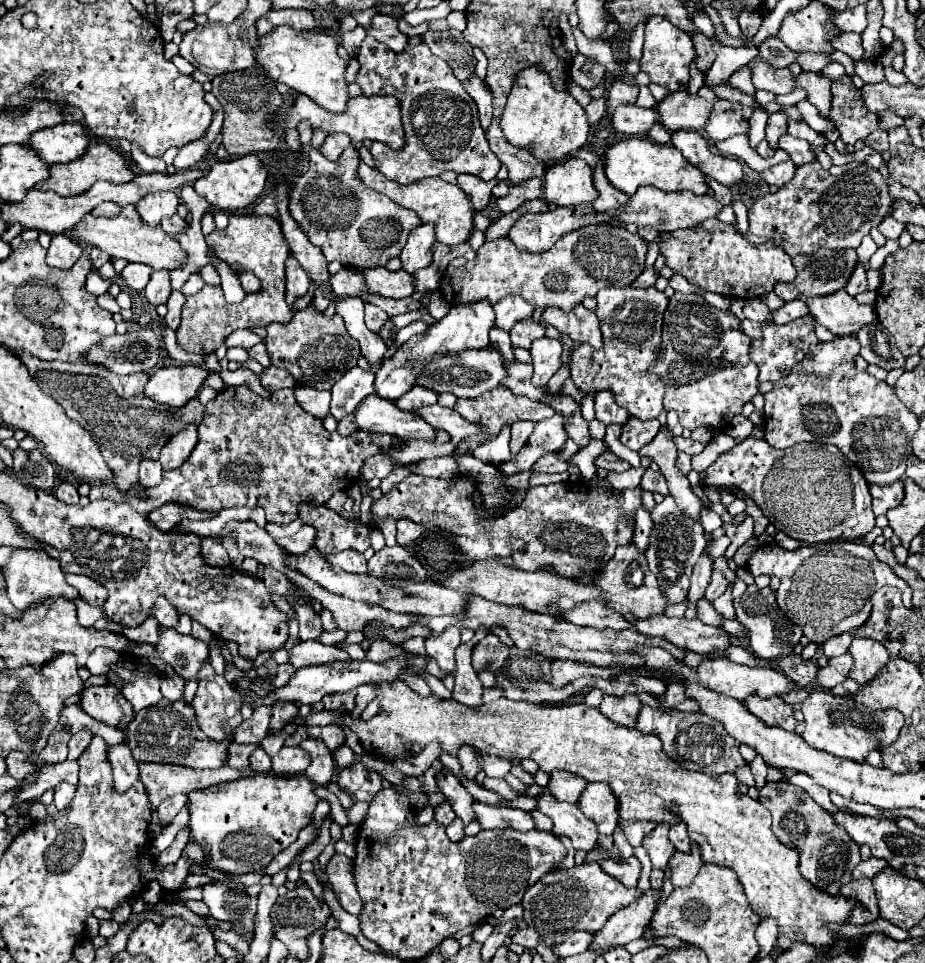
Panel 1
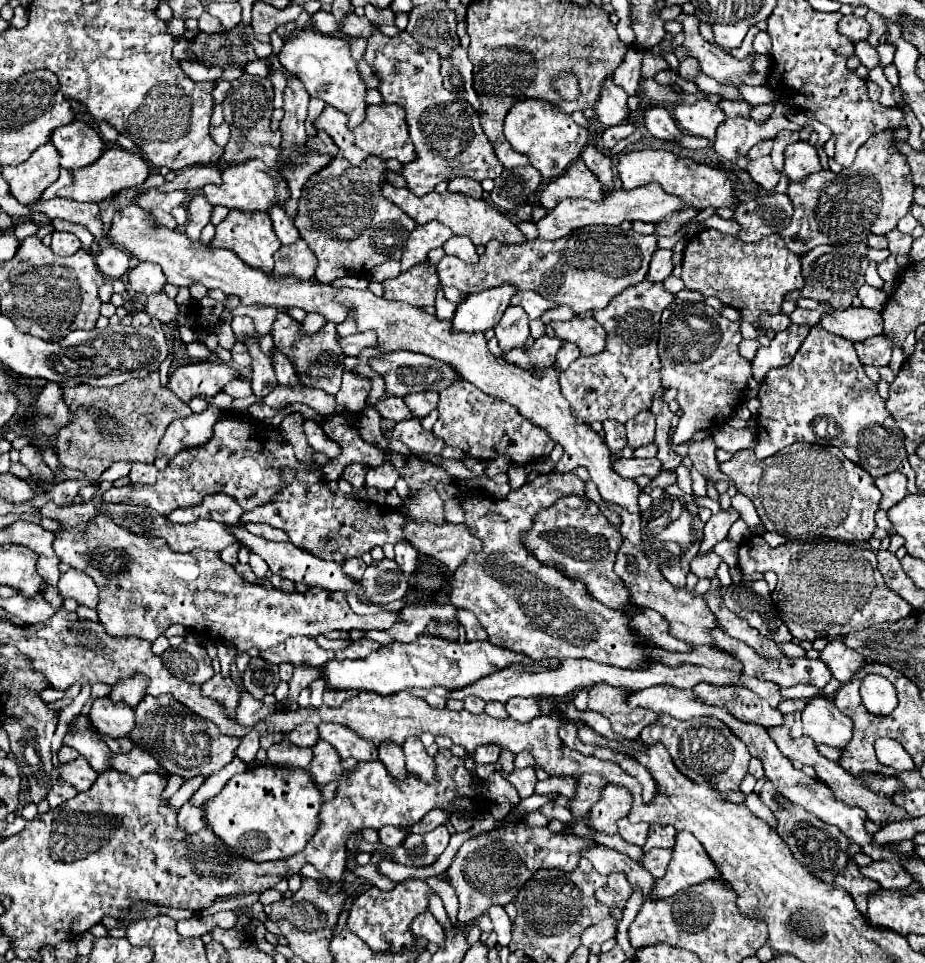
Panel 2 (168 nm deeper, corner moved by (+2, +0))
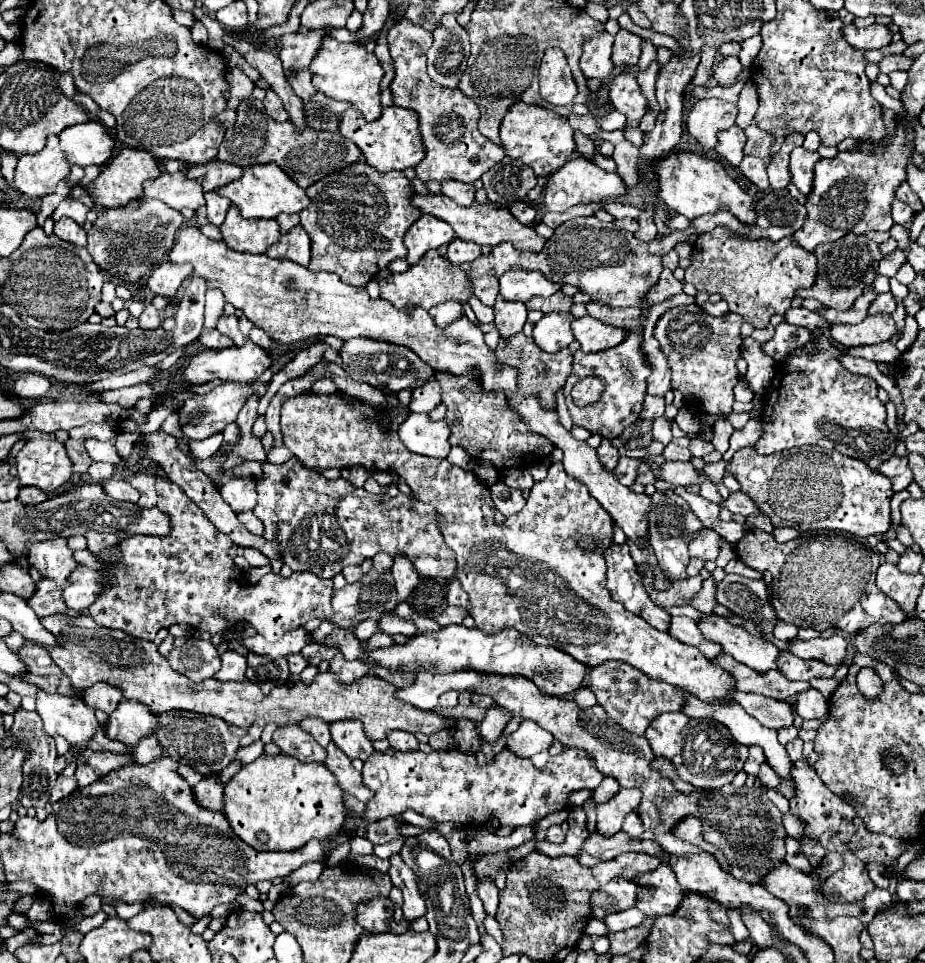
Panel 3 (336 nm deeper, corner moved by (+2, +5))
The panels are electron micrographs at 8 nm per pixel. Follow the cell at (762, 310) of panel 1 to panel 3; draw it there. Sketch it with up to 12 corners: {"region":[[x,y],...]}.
{"region":[[807,308],[787,310],[785,322],[819,328],[829,336],[829,324]]}

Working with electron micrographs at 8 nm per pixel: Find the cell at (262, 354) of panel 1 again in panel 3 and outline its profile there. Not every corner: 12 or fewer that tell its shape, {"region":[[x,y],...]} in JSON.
{"region":[[203,330],[199,342],[207,348],[235,346],[217,330]]}

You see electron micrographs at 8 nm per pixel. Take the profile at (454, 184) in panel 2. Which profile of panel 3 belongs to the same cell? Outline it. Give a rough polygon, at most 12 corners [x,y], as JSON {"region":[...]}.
{"region":[[459,180],[441,182],[443,194],[457,204],[475,200],[475,186]]}

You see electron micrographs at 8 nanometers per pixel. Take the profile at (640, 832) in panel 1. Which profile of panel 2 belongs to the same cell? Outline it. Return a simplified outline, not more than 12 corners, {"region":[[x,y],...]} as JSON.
{"region":[[625,817],[619,835],[627,843],[645,845],[647,823],[631,823]]}

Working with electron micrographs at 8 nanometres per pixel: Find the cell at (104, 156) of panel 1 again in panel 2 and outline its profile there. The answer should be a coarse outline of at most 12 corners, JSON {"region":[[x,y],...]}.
{"region":[[103,151],[57,195],[99,203],[143,185],[151,169],[139,153]]}

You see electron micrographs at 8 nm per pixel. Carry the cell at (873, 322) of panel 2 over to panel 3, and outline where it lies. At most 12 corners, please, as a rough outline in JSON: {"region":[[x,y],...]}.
{"region":[[869,314],[859,324],[831,324],[843,346],[885,342],[895,334],[889,314]]}

